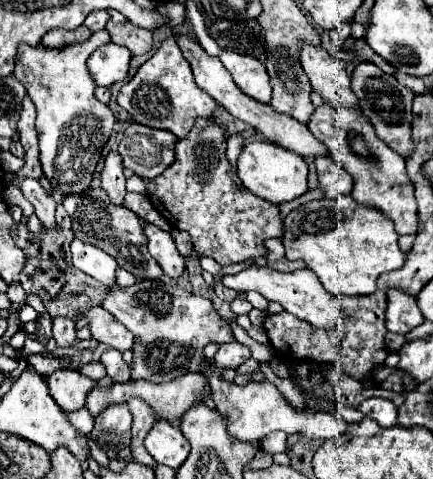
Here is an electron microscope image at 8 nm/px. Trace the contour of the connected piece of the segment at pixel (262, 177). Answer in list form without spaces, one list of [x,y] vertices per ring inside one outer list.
[[[271,142],[247,144],[239,154],[237,172],[239,172],[243,186],[249,192],[253,192],[259,198],[273,202],[273,204],[291,202],[291,200],[299,198],[301,194],[305,194],[305,190],[307,190],[307,174],[309,174],[307,162],[303,158],[299,158],[295,152],[283,150],[281,146],[275,146]]]

